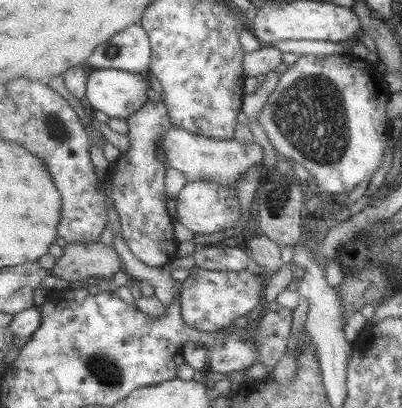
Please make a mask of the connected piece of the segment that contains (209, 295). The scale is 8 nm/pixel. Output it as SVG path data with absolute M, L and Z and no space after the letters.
M195 265L184 280L178 298L186 324L204 332L218 332L233 319L257 311L263 290L263 277L240 271L212 271Z

